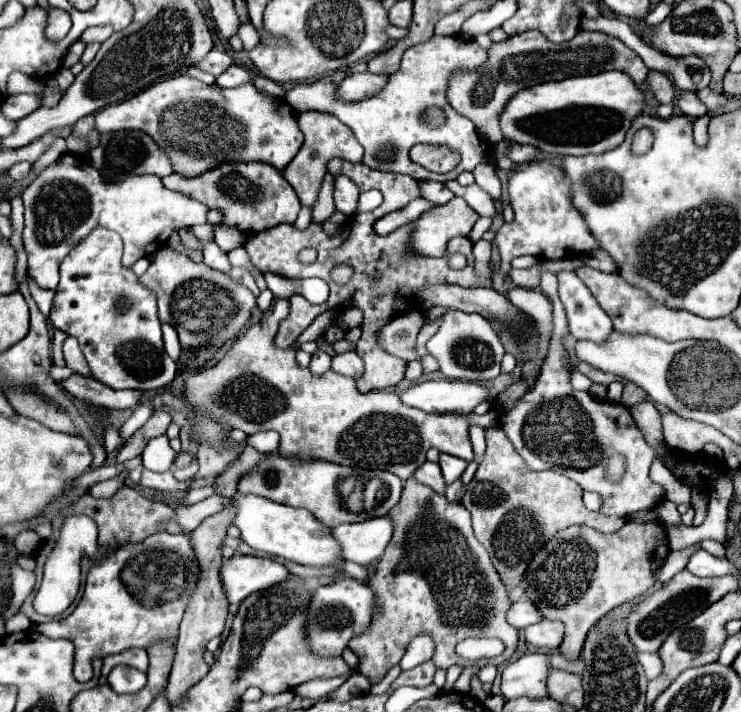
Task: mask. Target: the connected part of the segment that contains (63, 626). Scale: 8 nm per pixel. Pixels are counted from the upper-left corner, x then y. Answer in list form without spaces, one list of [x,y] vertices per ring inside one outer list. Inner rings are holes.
[[[160,531],[142,543],[128,543],[96,561],[76,609],[62,621],[34,625],[34,629],[50,639],[64,637],[74,643],[74,677],[84,683],[90,679],[92,659],[102,659],[132,647],[148,649],[156,641],[176,641],[186,603],[196,589],[198,577],[200,565],[188,533]]]

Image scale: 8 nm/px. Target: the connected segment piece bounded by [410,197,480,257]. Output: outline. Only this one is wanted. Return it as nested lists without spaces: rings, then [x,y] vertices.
[[[454,197],[446,205],[440,205],[414,221],[416,231],[412,233],[410,247],[420,255],[442,257],[450,237],[466,237],[478,217],[480,215],[464,199]]]

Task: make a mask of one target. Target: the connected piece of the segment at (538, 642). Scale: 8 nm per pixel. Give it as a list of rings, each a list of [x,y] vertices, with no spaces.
[[[540,621],[536,625],[530,625],[524,629],[526,639],[536,645],[536,647],[548,647],[548,649],[556,649],[562,643],[562,635],[564,635],[564,627],[560,621]]]

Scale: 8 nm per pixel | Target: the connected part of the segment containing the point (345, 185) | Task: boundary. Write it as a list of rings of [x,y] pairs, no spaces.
[[[344,175],[336,177],[336,183],[334,183],[334,203],[336,203],[338,211],[342,211],[348,217],[354,215],[356,209],[358,209],[359,196],[360,191],[354,181],[346,179]]]

